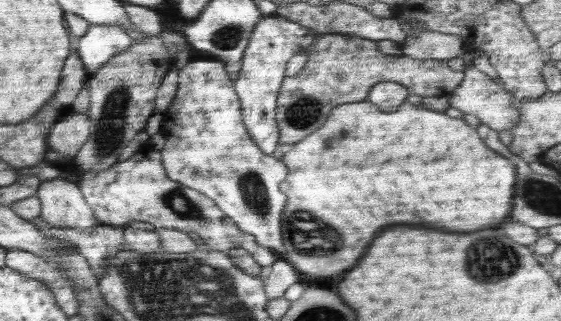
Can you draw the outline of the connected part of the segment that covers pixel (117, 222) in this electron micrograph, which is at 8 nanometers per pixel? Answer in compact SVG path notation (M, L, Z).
M148 146L137 155L119 161L103 172L83 173L77 184L99 224L123 229L131 220L149 222L155 230L161 227L187 234L196 232L209 250L228 251L234 248L247 250L261 267L267 268L277 259L270 248L257 244L253 235L243 232L208 196L171 180L162 165L160 152Z

